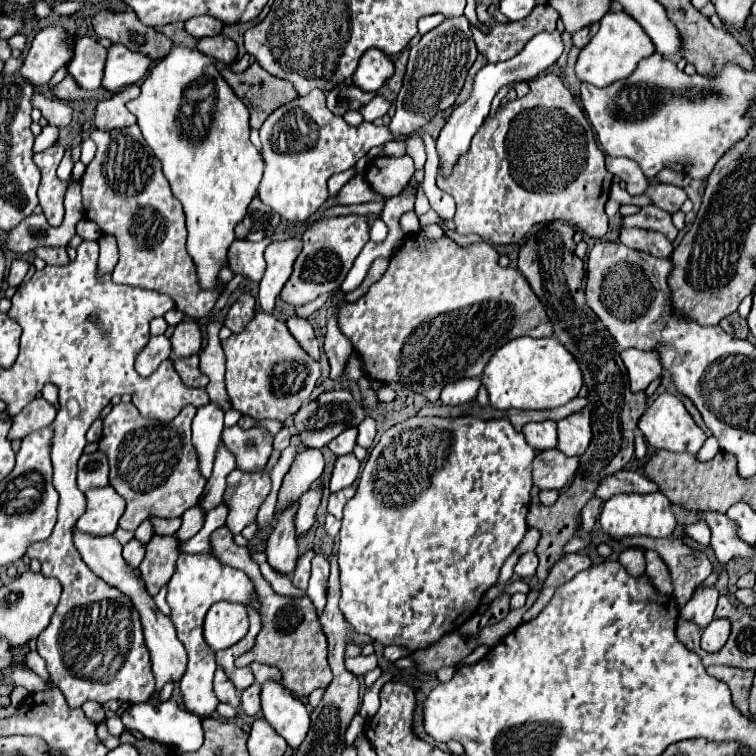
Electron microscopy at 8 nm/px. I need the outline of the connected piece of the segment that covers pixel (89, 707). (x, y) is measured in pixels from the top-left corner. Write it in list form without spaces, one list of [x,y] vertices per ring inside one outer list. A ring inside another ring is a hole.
[[[84,702],[82,710],[84,710],[84,714],[86,714],[88,720],[94,720],[94,724],[100,724],[106,718],[104,708],[98,702]]]

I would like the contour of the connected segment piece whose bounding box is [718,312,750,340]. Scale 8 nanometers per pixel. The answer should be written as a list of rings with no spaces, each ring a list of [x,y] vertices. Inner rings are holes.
[[[738,312],[726,316],[718,326],[720,326],[724,332],[728,332],[728,334],[732,334],[734,338],[740,338],[740,340],[748,338],[748,334],[750,334],[748,324],[746,324],[746,318],[742,318]]]

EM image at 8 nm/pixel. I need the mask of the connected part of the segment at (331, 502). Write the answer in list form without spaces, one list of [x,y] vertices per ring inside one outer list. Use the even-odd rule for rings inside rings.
[[[350,486],[350,488],[344,488],[344,490],[340,490],[340,492],[336,492],[336,494],[330,494],[330,498],[328,498],[328,512],[334,516],[334,518],[342,518],[342,508],[344,508],[344,504],[354,496],[354,486]]]

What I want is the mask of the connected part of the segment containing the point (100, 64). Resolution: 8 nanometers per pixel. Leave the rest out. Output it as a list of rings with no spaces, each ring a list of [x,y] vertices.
[[[78,38],[74,46],[74,62],[70,64],[70,74],[74,80],[86,88],[94,90],[104,78],[104,52],[106,48],[94,38]]]

